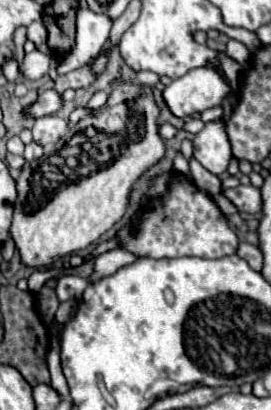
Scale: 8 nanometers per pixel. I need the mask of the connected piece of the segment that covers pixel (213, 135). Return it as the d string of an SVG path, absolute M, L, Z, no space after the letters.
M211 121L199 131L193 139L195 153L193 157L213 175L221 175L227 171L231 159L231 145L225 133L225 125L221 121Z

